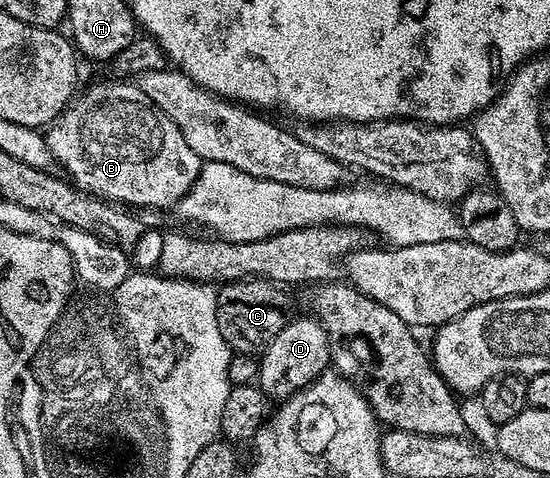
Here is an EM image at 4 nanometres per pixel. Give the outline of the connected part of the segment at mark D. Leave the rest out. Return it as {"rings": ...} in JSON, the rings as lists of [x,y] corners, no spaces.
{"rings":[[[294,317],[284,325],[284,329],[280,329],[280,333],[276,333],[272,345],[262,352],[257,386],[262,388],[267,400],[285,401],[297,391],[303,391],[309,383],[315,383],[330,366],[330,342],[322,324],[313,317]]]}

